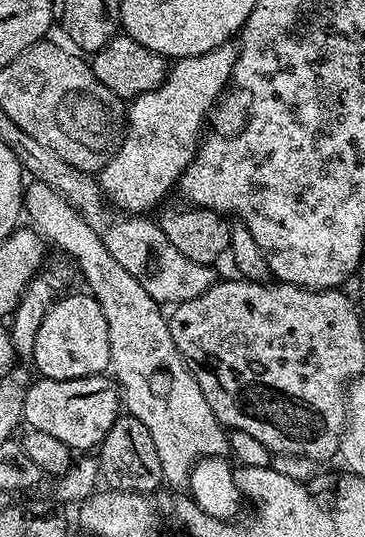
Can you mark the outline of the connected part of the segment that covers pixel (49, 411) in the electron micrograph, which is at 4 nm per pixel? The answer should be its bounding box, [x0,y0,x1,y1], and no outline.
[22,375,120,454]

